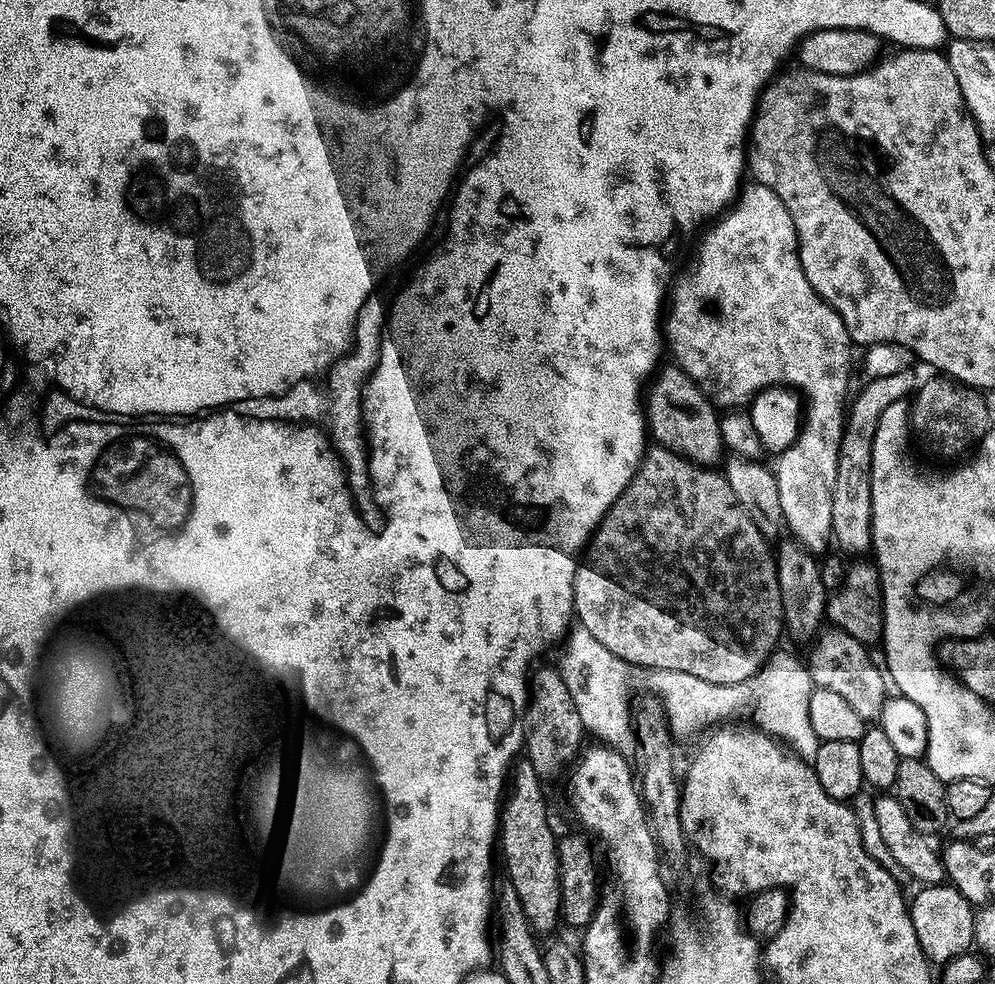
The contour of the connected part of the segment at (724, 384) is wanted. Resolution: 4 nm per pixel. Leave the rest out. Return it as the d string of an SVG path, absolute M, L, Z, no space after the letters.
M755 182L745 183L731 207L719 218L713 219L699 233L699 236L700 241L696 244L696 253L693 254L692 261L688 264L688 269L680 277L677 275L670 284L670 295L666 300L666 315L662 320L662 336L666 341L667 351L668 348L672 351L673 358L671 359L674 361L674 364L682 369L695 384L699 385L702 394L709 403L720 410L739 409L741 407L739 404L747 405L757 392L763 392L765 388L773 386L787 386L792 390L800 388L801 393L799 392L799 395L802 397L802 400L802 395L804 395L804 400L808 403L806 406L803 405L802 408L800 432L796 436L795 442L783 454L775 457L776 466L774 465L774 473L778 488L778 500L781 503L783 527L786 529L786 532L788 530L789 534L792 535L789 537L799 544L800 547L804 548L805 551L811 554L818 554L824 548L824 539L827 541L832 534L830 502L832 501L834 478L838 470L840 434L844 431L844 421L846 419L844 390L848 386L848 367L852 364L852 351L854 351L852 339L848 336L848 331L840 315L816 293L814 288L810 286L810 282L806 282L806 274L802 274L802 266L800 265L800 254L796 251L794 222L786 210L786 206L782 206L782 198L778 198L778 194L774 194L774 190L770 190L766 186Z

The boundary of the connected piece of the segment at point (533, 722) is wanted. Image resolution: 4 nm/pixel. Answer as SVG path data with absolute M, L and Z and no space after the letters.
M559 667L540 668L531 673L530 691L528 693L528 707L524 710L524 747L526 758L530 762L530 766L534 766L534 770L542 778L548 778L555 772L563 773L575 761L576 757L582 751L584 738L586 739L586 731L582 724L582 719L574 710L574 704L570 700L569 691L560 677Z

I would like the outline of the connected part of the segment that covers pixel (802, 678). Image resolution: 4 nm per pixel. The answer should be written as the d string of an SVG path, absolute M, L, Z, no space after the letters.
M775 649L767 662L744 682L732 683L732 718L750 712L755 725L764 726L765 732L782 741L792 754L804 762L810 762L817 756L819 740L810 727L809 696L813 682L807 667L797 658L782 650Z

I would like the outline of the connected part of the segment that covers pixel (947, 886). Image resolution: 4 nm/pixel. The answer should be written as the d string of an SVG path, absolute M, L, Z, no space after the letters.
M951 883L930 884L919 889L916 897L911 897L908 913L912 919L914 934L925 960L943 966L973 947L972 917L973 905Z

